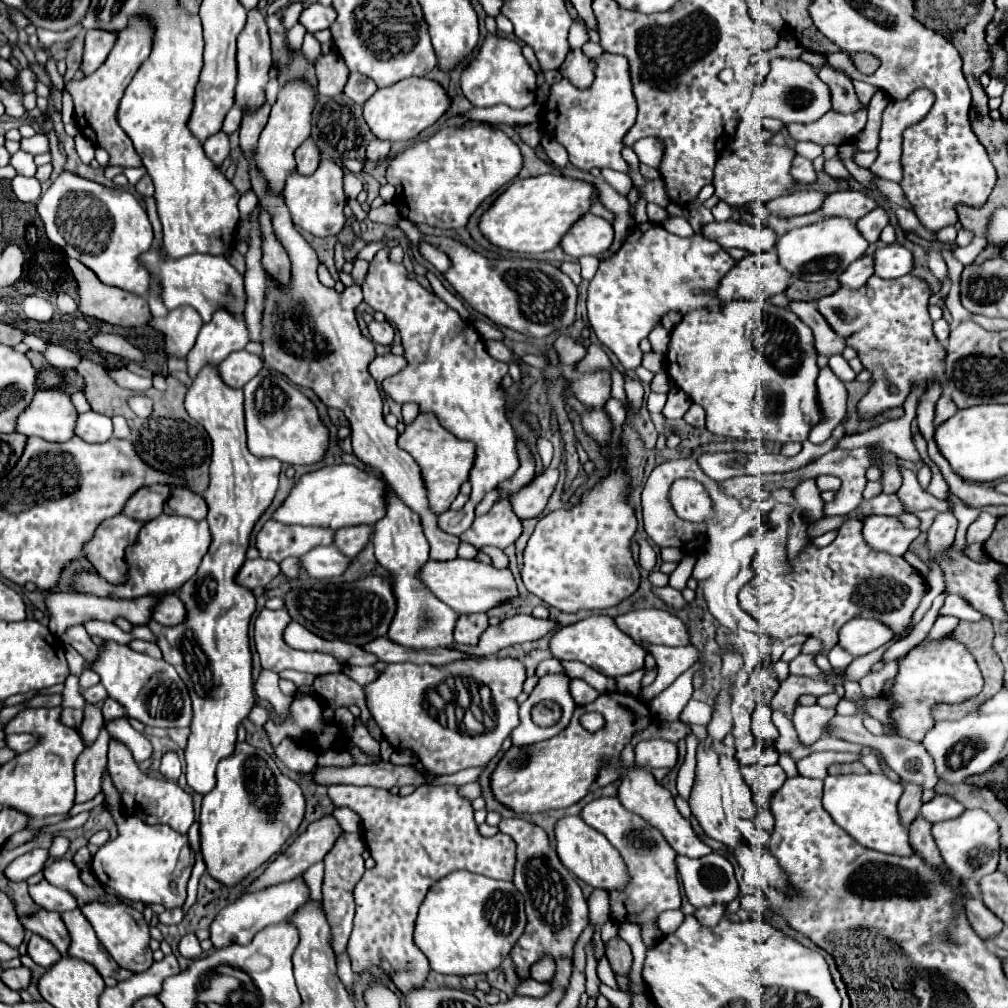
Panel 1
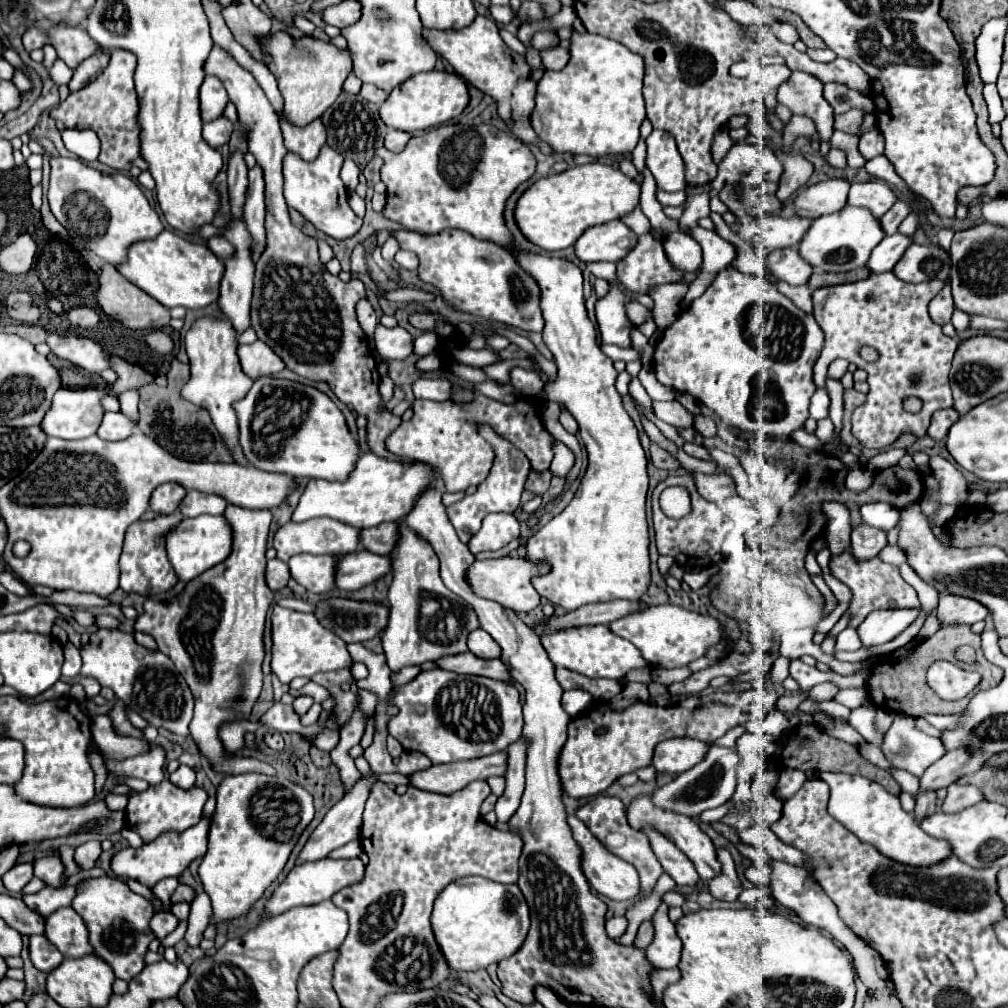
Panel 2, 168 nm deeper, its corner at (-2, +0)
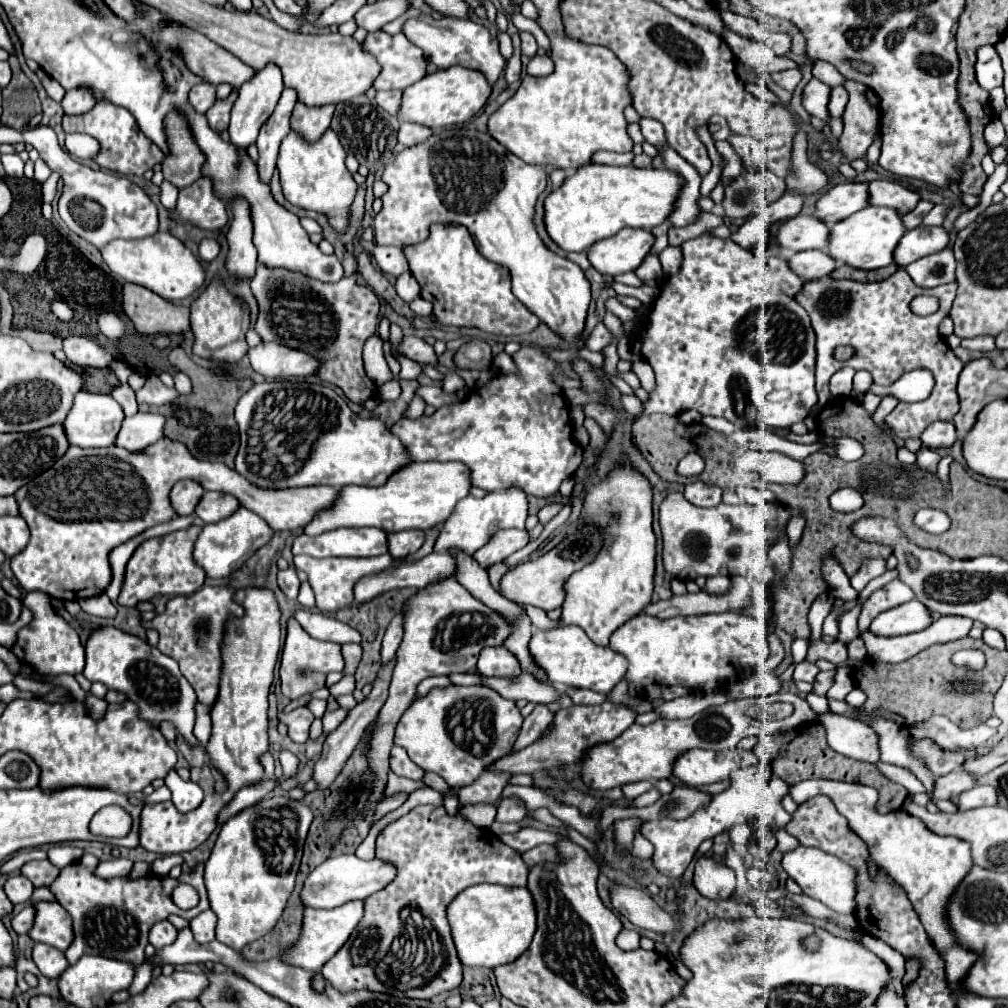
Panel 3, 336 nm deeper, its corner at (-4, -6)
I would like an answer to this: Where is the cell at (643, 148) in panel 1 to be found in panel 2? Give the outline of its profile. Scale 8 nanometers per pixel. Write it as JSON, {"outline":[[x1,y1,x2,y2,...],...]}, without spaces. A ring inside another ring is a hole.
{"outline":[[652,130,646,138,646,166,656,178,656,186,664,192,678,192,688,186,684,176,684,160,676,148,674,136,664,130]]}

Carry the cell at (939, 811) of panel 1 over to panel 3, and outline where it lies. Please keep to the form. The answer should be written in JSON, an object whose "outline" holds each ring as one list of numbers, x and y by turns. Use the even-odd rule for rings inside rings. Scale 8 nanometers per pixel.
{"outline":[[974,786,958,796,958,810,972,810,994,804,996,804,996,790,992,786]]}

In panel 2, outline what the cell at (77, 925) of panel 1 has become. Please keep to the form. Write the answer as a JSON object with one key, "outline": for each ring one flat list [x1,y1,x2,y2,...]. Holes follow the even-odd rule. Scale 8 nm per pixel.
{"outline":[[58,908,46,918,44,936,62,952,64,958,80,958,92,954,86,942,86,926,72,908]]}

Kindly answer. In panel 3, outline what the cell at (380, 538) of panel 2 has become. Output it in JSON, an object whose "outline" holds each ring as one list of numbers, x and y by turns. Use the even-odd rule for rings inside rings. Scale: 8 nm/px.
{"outline":[[402,530,388,534,388,552,394,560,414,554,424,542,422,530]]}

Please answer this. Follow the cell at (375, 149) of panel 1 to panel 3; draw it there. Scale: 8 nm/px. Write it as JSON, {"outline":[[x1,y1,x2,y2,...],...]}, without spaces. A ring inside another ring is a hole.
{"outline":[[404,122,400,126,400,130,398,130,398,142,402,146,408,146,410,148,410,146,416,146,416,144,428,140,430,134,432,134,432,130,426,128,426,126,418,126,418,124,412,124,412,122]]}

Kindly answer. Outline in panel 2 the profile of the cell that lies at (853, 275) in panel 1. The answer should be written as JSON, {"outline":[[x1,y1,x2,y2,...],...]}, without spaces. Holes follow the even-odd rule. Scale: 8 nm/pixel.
{"outline":[[900,232,886,236,882,240,882,244,878,244,878,248,874,248,872,256,870,256,870,264,868,268,876,274,876,272,886,272,892,270,896,266,896,262,902,258,902,254,906,252,908,246,912,246,912,236,904,236]]}

